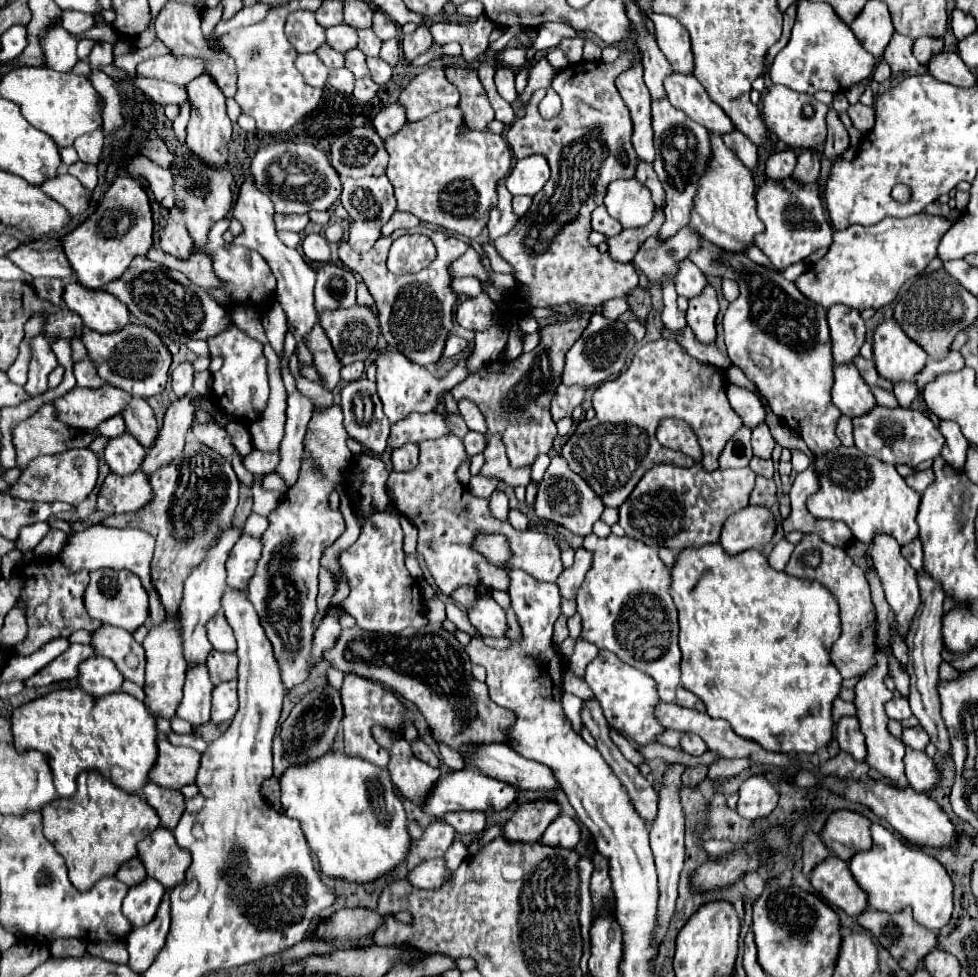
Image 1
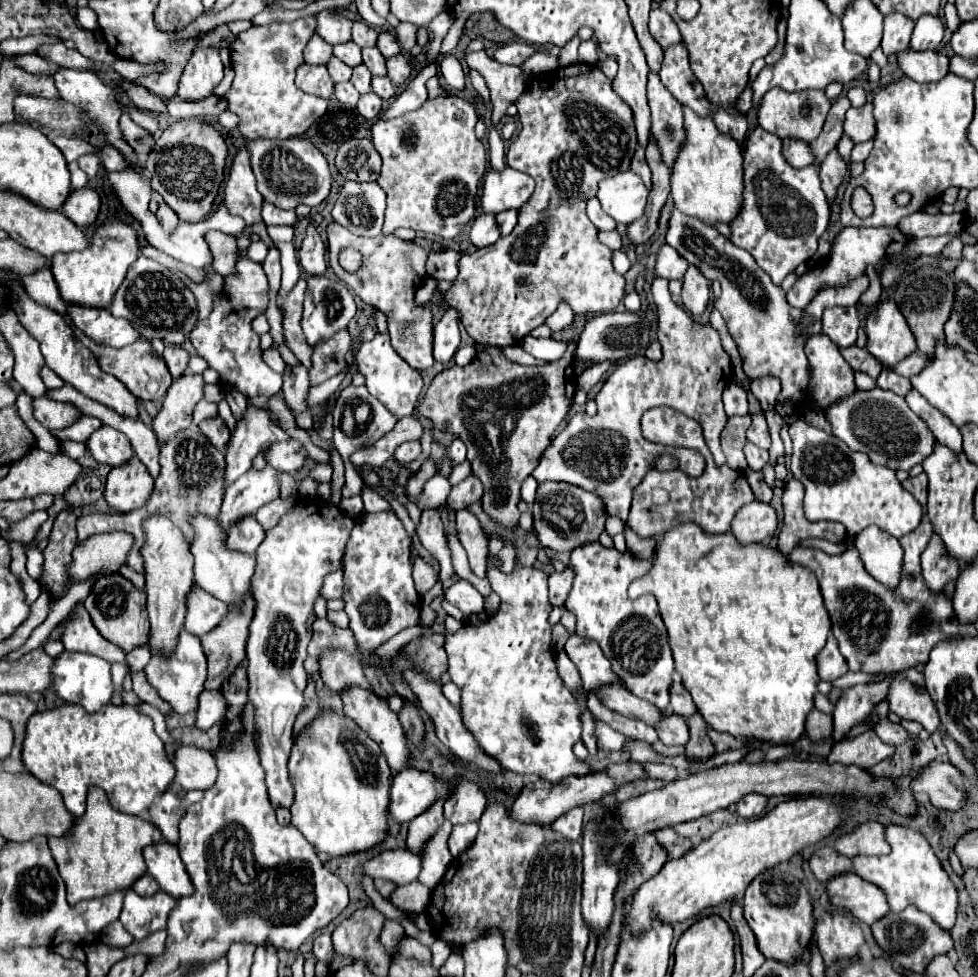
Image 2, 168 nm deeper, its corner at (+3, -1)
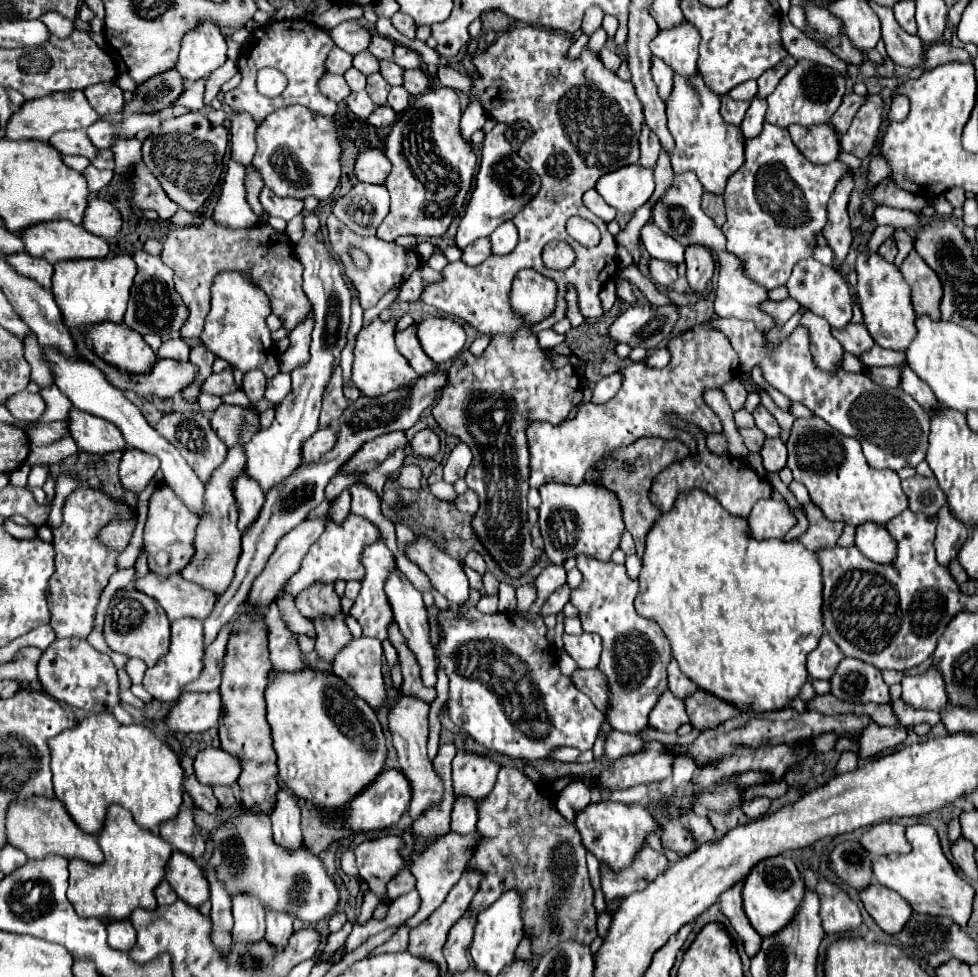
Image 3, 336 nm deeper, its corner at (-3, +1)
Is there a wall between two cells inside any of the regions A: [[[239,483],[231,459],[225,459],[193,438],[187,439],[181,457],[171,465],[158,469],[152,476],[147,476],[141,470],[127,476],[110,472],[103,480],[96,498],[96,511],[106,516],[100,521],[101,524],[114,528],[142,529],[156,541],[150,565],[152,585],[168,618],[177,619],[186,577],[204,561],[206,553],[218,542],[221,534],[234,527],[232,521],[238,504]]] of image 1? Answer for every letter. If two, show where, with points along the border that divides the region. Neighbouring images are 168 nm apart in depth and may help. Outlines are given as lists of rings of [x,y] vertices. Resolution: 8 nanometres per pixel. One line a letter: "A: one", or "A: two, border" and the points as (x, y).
A: two, border (149, 476), (148, 481), (152, 497), (146, 503), (135, 511), (106, 516)

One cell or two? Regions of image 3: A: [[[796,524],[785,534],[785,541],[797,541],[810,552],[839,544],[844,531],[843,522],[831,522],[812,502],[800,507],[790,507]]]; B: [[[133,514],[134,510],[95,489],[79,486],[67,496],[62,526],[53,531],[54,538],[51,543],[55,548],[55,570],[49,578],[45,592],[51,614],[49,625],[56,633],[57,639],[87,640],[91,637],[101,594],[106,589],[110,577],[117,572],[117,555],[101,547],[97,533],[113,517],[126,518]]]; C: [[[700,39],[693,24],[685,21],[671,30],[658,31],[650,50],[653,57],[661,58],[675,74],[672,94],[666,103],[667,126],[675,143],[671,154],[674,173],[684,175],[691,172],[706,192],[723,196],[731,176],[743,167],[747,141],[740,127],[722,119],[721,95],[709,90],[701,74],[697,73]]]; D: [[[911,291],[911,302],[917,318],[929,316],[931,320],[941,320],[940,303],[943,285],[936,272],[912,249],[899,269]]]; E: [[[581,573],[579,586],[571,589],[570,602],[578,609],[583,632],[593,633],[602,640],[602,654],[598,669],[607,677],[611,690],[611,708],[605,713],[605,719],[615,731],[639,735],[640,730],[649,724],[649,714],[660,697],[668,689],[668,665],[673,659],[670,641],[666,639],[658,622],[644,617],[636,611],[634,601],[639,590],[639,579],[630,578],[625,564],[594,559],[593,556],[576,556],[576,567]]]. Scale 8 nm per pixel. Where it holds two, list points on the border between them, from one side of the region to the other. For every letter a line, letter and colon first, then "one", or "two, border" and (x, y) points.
A: two, border (803, 509), (808, 525), (805, 531), (795, 540)
B: one
C: two, border (696, 72), (691, 78), (675, 75)
D: one
E: one

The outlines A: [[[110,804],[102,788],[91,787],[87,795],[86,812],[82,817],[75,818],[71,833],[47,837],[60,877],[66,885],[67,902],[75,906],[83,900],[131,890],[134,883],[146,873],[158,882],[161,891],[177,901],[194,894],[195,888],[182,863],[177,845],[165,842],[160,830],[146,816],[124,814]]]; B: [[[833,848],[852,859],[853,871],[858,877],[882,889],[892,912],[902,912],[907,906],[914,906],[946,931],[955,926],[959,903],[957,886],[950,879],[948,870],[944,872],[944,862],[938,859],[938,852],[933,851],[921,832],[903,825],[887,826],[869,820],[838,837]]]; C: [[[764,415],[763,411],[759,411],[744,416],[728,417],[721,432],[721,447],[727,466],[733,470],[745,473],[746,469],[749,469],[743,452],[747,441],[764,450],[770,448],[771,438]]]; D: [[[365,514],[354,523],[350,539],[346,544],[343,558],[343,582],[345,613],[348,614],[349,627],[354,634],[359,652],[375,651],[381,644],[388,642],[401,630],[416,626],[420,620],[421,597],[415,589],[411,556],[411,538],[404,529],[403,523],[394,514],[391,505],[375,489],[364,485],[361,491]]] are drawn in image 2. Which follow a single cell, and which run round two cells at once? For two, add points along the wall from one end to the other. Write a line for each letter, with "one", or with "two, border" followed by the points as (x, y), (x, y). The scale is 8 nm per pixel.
A: two, border (164, 840), (148, 845), (142, 851), (147, 872)
B: two, border (886, 825), (884, 836), (890, 850), (886, 854), (861, 854), (856, 855), (852, 859)
C: two, border (750, 414), (750, 424), (746, 430), (747, 440)
D: two, border (392, 510), (387, 509), (365, 513)

